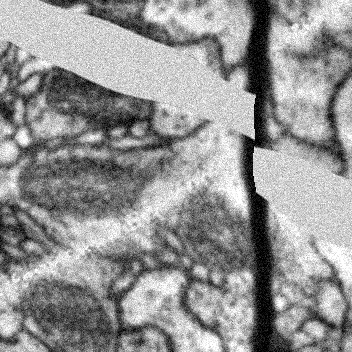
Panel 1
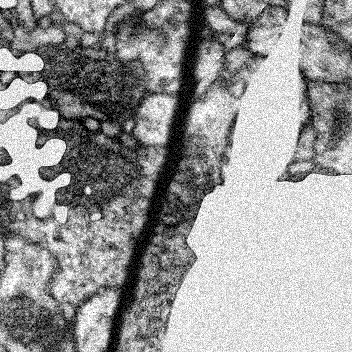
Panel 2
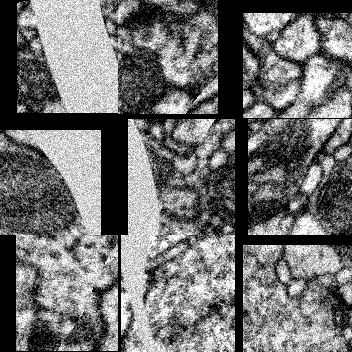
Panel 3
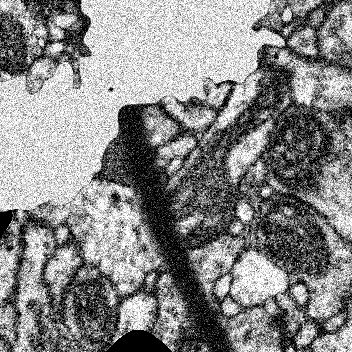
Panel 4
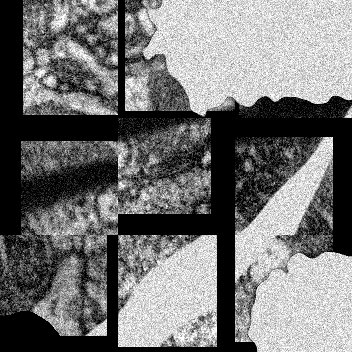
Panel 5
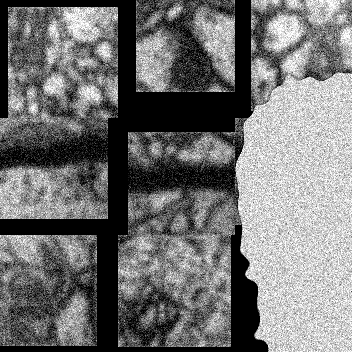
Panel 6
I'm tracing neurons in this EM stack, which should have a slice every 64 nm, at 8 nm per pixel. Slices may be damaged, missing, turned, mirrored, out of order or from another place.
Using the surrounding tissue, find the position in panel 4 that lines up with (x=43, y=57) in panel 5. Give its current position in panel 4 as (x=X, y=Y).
(x=56, y=32)

